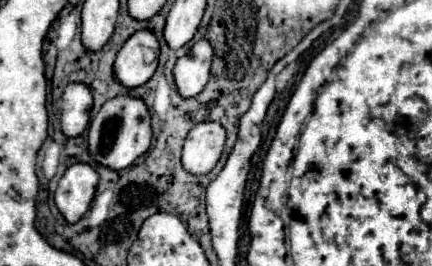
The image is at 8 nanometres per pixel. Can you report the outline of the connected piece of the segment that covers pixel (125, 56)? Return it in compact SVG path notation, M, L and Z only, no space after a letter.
M150 30L136 32L126 40L114 62L114 76L126 88L146 84L158 66L158 40Z

